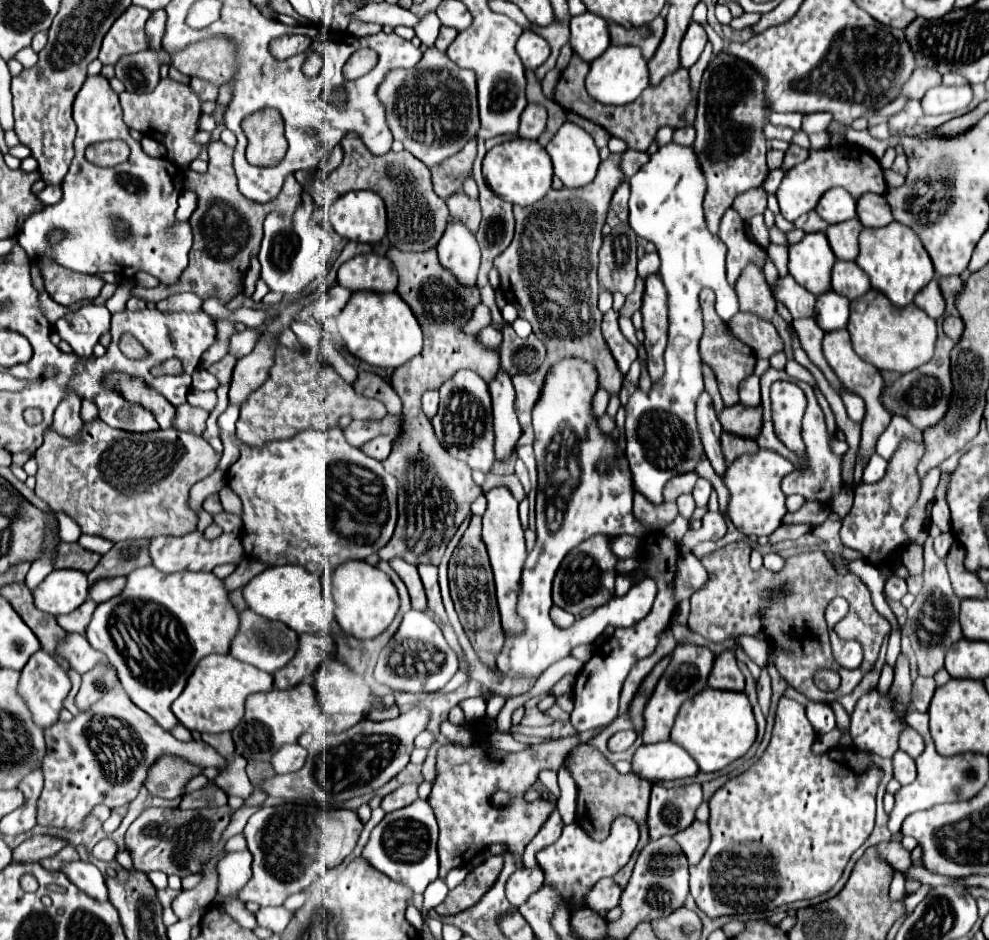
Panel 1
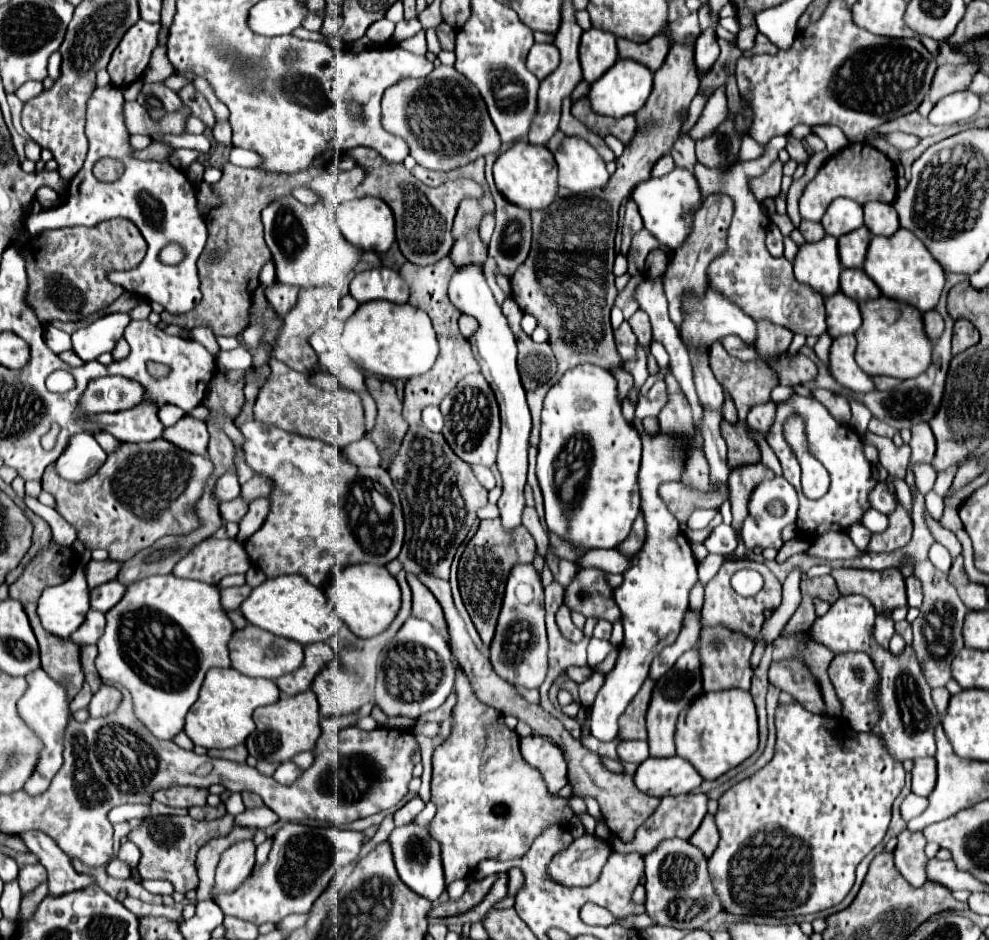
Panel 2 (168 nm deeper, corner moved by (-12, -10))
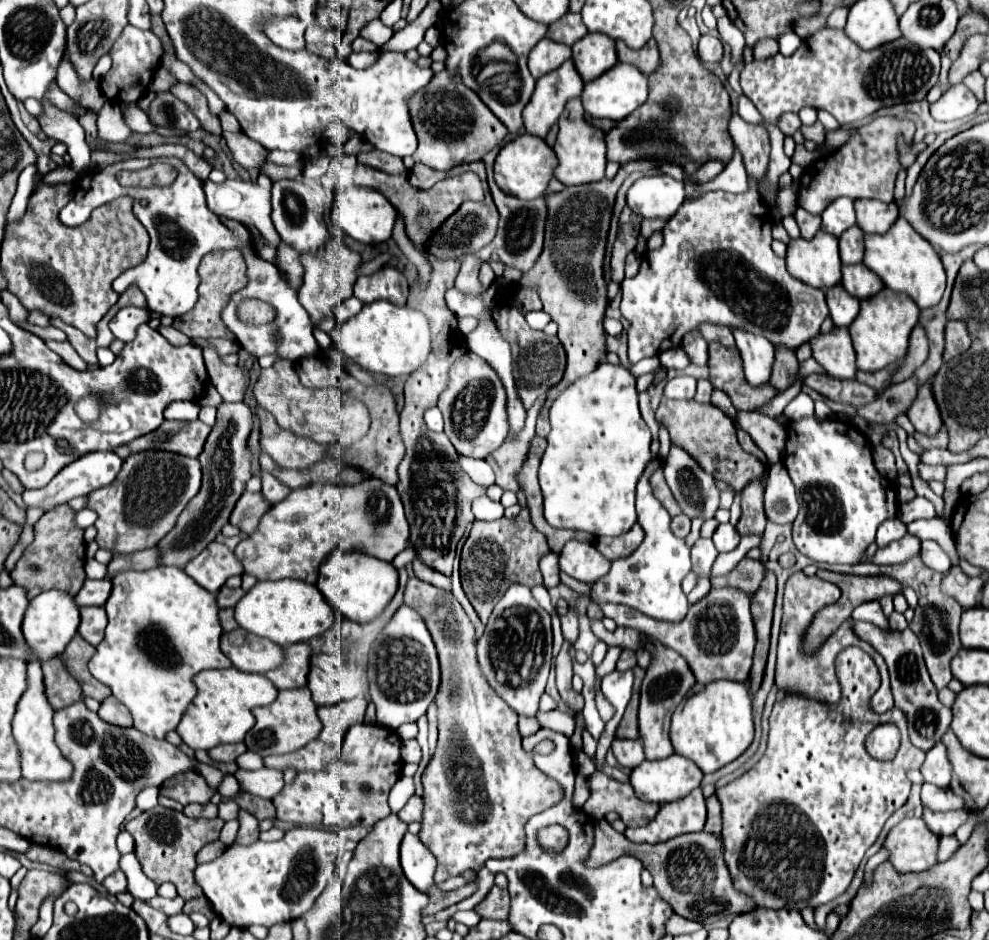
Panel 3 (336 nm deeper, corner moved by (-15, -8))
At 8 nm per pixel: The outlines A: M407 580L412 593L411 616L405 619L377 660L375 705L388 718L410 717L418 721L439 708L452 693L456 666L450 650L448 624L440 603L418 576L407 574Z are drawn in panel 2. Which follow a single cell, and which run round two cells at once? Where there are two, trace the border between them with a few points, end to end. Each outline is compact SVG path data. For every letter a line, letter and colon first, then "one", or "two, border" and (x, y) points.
A: two, border (411, 616), (427, 620), (444, 637), (445, 642), (449, 646)

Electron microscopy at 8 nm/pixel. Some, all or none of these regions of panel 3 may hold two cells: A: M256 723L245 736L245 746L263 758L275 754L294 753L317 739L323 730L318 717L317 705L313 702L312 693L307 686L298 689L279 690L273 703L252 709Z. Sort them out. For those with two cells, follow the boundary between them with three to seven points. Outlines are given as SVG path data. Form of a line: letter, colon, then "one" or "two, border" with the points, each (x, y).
A: one

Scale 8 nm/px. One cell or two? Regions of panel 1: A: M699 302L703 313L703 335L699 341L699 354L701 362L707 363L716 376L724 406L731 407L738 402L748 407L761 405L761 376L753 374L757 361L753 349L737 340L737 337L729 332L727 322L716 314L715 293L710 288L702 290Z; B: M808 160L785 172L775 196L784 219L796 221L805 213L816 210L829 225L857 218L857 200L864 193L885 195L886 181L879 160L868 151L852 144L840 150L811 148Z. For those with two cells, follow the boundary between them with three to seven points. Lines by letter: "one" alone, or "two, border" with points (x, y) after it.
A: two, border (752, 374), (746, 376), (738, 385), (739, 401)
B: two, border (856, 200), (844, 188), (833, 187), (817, 201), (815, 209)

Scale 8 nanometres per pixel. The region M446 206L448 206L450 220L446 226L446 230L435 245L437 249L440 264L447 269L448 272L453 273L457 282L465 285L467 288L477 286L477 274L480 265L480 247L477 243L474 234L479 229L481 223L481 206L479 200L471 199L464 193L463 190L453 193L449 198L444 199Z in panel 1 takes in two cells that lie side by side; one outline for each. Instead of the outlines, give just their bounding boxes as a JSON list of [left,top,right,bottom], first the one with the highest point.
[[444,190,481,234],[435,218,481,288]]

